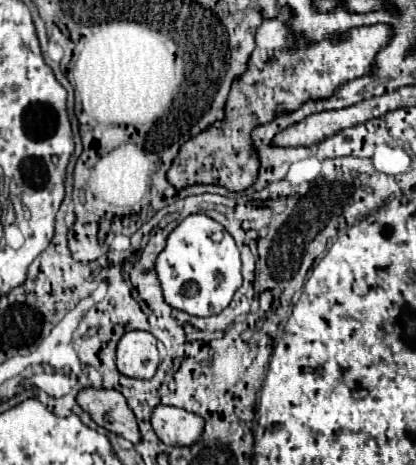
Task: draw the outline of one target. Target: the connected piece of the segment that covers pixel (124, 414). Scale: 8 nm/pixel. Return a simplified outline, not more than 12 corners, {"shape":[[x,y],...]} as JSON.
{"shape":[[85,388],[77,404],[109,432],[137,444],[133,410],[117,390]]}

